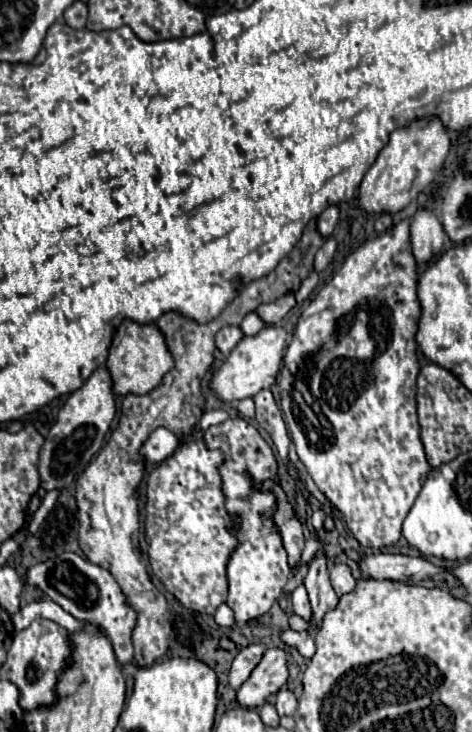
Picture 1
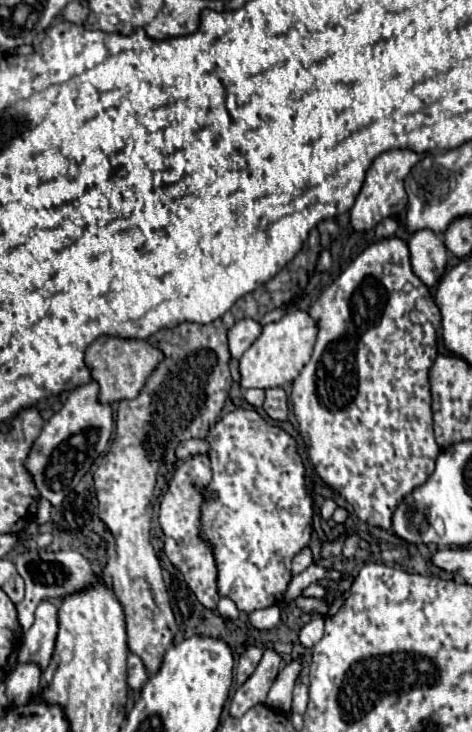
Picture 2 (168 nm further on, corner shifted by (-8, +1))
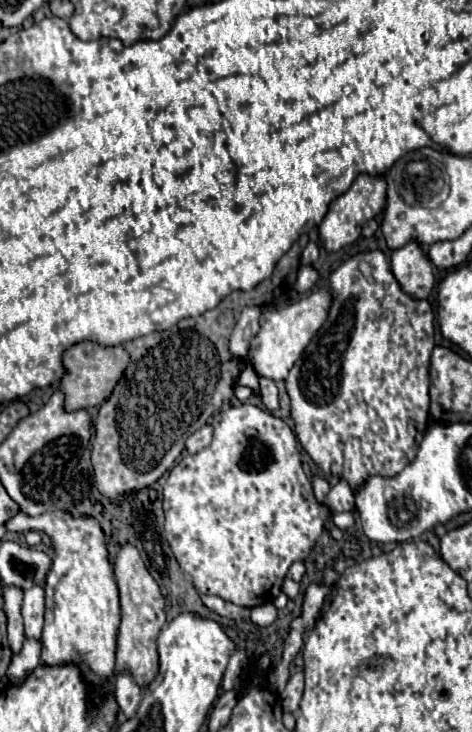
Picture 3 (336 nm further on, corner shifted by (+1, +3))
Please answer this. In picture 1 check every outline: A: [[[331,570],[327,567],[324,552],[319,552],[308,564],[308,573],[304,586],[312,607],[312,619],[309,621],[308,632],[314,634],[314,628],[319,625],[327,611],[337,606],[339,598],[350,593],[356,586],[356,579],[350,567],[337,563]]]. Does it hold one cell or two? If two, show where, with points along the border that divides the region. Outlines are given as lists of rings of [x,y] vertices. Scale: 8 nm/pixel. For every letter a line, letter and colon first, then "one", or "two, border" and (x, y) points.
A: two, border (329, 570), (330, 585), (338, 598)

